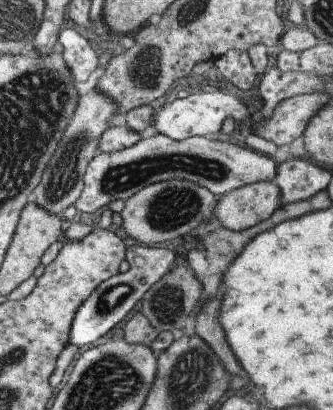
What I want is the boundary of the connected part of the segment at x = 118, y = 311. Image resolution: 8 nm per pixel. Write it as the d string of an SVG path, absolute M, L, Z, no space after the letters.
M140 244L128 245L125 249L125 259L130 265L129 270L125 273L119 272L105 280L80 305L70 329L69 342L72 344L80 347L84 344L92 344L112 330L114 326L124 320L136 302L146 294L146 291L152 288L152 284L158 282L159 278L166 276L172 270L172 264L178 257L177 250L153 248L153 246Z

